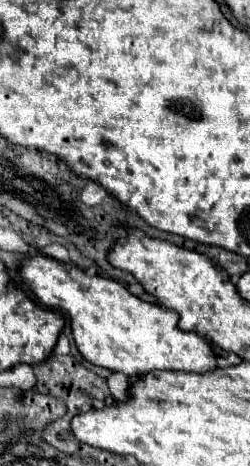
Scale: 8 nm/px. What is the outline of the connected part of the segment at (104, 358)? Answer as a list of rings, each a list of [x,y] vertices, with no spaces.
[[[39,255],[23,259],[19,273],[41,305],[71,317],[77,349],[93,365],[125,373],[129,379],[139,379],[157,369],[205,373],[217,367],[211,345],[195,331],[181,331],[175,311],[131,295],[119,281],[89,275],[75,265]]]

